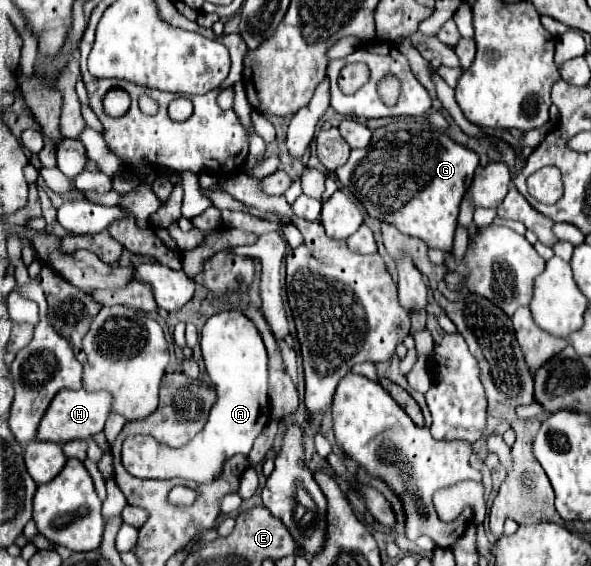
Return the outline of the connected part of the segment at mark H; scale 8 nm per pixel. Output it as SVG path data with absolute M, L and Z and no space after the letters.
M62 389L54 401L50 403L50 409L46 417L42 419L42 425L38 429L40 441L54 441L54 443L66 443L74 439L88 439L102 431L106 419L112 413L112 395L108 391L86 391L86 389Z

